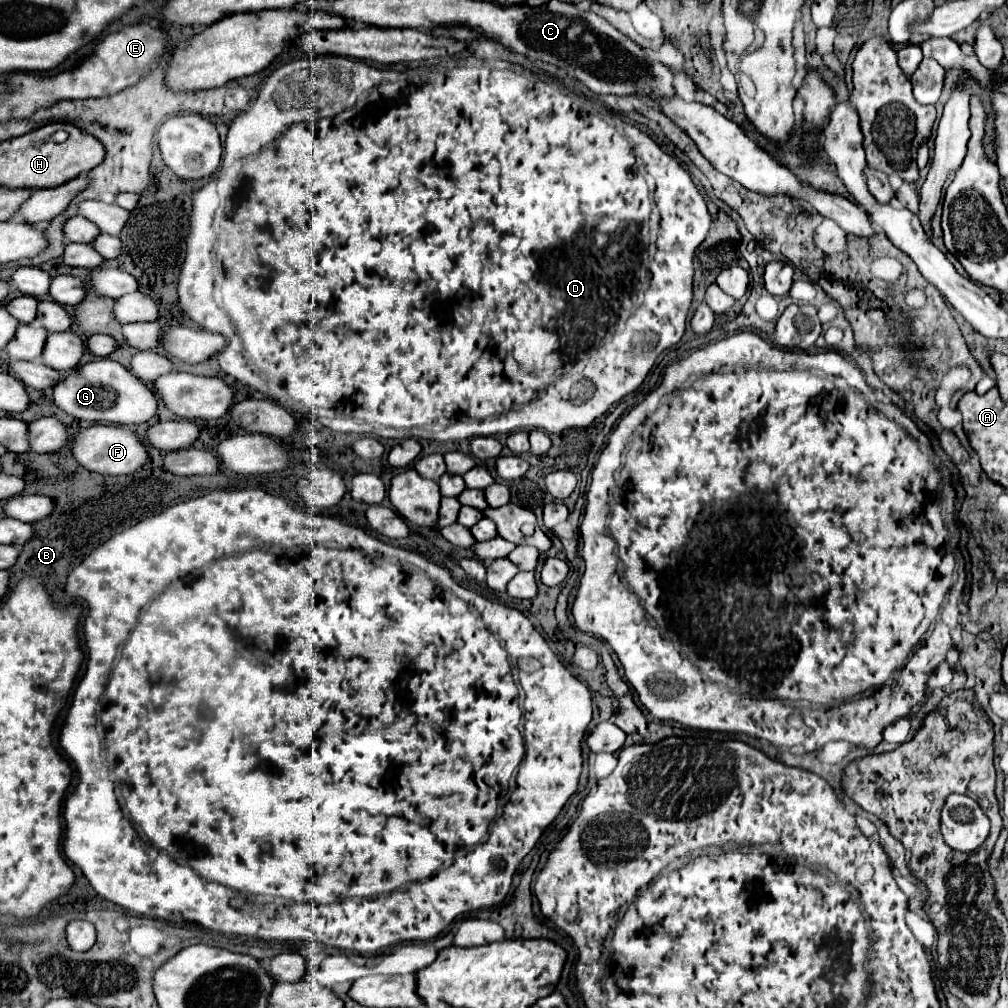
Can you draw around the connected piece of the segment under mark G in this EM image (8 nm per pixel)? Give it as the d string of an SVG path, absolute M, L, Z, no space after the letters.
M110 358L88 362L68 374L58 386L54 386L54 404L78 420L108 424L142 424L154 418L158 410L154 392L120 362Z

